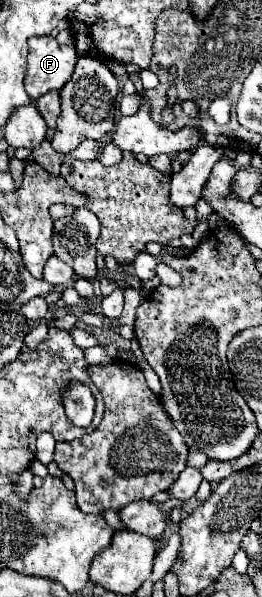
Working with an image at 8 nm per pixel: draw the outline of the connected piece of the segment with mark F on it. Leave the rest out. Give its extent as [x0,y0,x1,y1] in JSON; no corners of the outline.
[25,36,77,100]

